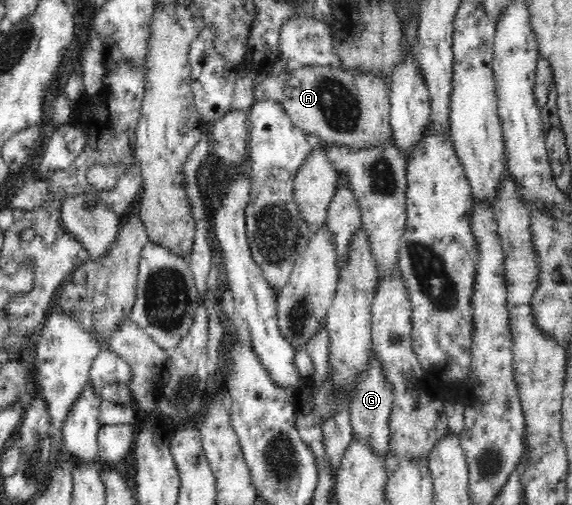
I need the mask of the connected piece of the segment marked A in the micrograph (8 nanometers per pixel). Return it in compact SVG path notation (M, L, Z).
M312 65L298 69L292 68L278 76L267 76L256 88L254 88L255 100L273 101L282 106L289 115L294 126L302 129L305 133L316 134L322 142L328 146L348 145L350 147L373 147L388 143L393 138L390 124L390 100L389 85L380 73L360 71L360 69L346 69L342 66L330 67Z

